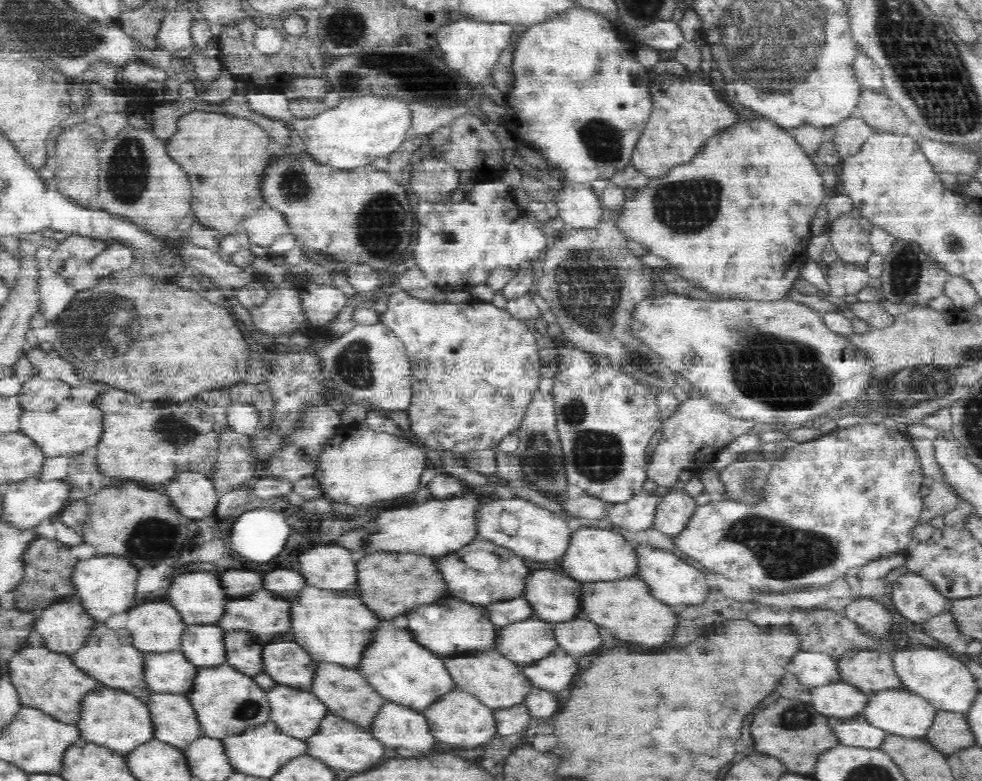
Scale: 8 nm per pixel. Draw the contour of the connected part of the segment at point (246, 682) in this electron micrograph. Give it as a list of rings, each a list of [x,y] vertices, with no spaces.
[[[227,662],[214,667],[201,667],[188,696],[202,723],[202,734],[206,736],[225,739],[272,720],[268,691],[259,686],[253,676]]]

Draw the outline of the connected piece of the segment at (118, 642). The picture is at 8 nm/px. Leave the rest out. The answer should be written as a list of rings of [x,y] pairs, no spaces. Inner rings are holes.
[[[103,625],[93,628],[84,645],[71,657],[86,674],[99,680],[104,687],[122,689],[136,697],[146,698],[152,693],[147,683],[146,657],[147,653],[136,648],[132,633],[126,629],[109,629]]]

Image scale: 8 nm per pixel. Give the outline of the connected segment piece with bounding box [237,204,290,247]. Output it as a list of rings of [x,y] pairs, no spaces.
[[[264,204],[258,212],[245,217],[239,223],[237,232],[243,232],[250,238],[253,245],[268,247],[272,245],[276,236],[290,231],[286,217],[275,208]]]

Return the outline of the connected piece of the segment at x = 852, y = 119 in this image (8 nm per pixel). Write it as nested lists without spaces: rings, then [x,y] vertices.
[[[850,115],[832,126],[832,141],[840,157],[858,152],[862,145],[878,132],[863,118]]]

